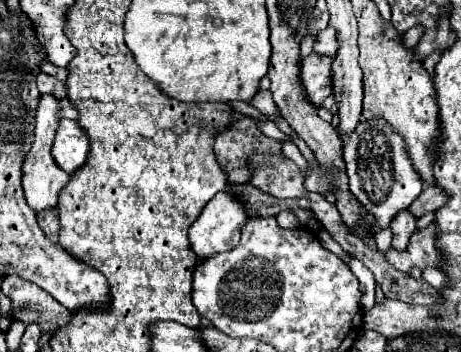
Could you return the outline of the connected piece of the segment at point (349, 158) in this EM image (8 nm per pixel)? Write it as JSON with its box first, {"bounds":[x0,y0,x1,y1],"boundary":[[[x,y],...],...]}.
{"bounds":[341,117,423,237],"boundary":[[[381,117],[361,121],[355,127],[353,135],[341,141],[351,193],[361,203],[361,207],[365,207],[375,217],[375,225],[369,229],[369,235],[375,237],[377,231],[391,225],[393,215],[397,215],[399,211],[409,207],[413,199],[417,199],[417,195],[423,191],[423,181],[417,175],[413,161],[409,159],[409,151],[405,151],[405,141]]]}

